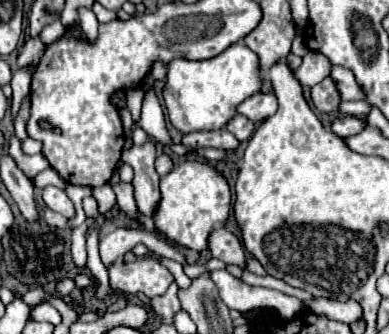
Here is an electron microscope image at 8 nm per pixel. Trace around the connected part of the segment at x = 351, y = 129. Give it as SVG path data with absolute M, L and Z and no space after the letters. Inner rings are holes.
M336 117L330 125L330 131L336 133L338 137L350 137L350 135L356 135L358 131L362 131L366 125L362 119L358 117Z

